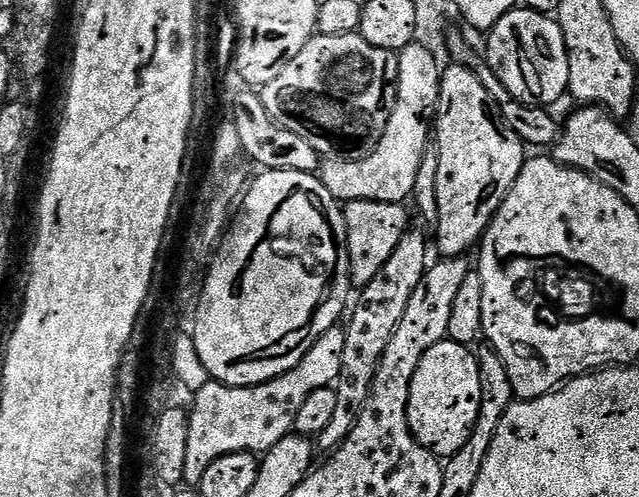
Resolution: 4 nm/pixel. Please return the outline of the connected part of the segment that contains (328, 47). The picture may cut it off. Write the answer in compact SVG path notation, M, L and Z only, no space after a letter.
M314 34L307 46L303 46L303 50L299 50L299 54L295 54L287 66L283 66L279 78L264 85L259 93L267 115L291 134L299 134L305 144L315 149L318 157L358 160L371 154L383 138L395 106L398 82L397 53L371 46L371 42L367 42L360 34Z

